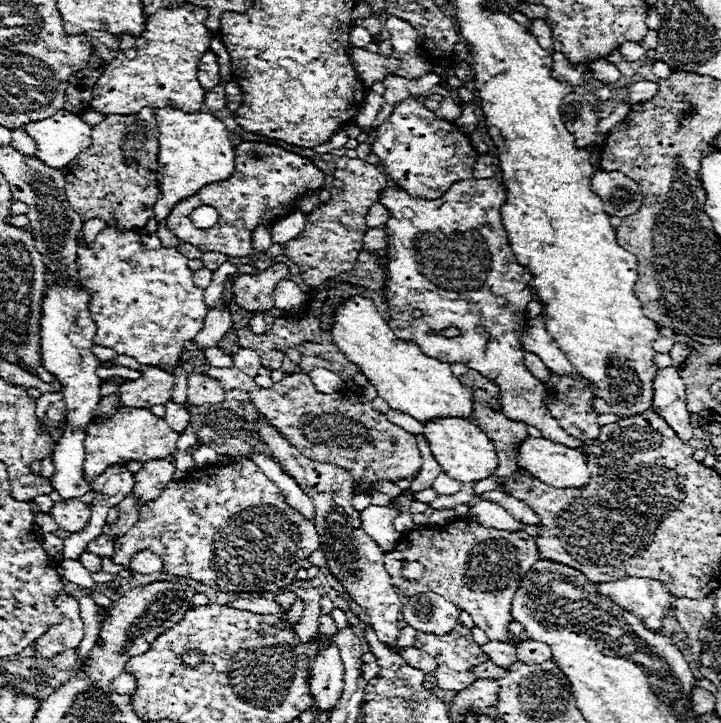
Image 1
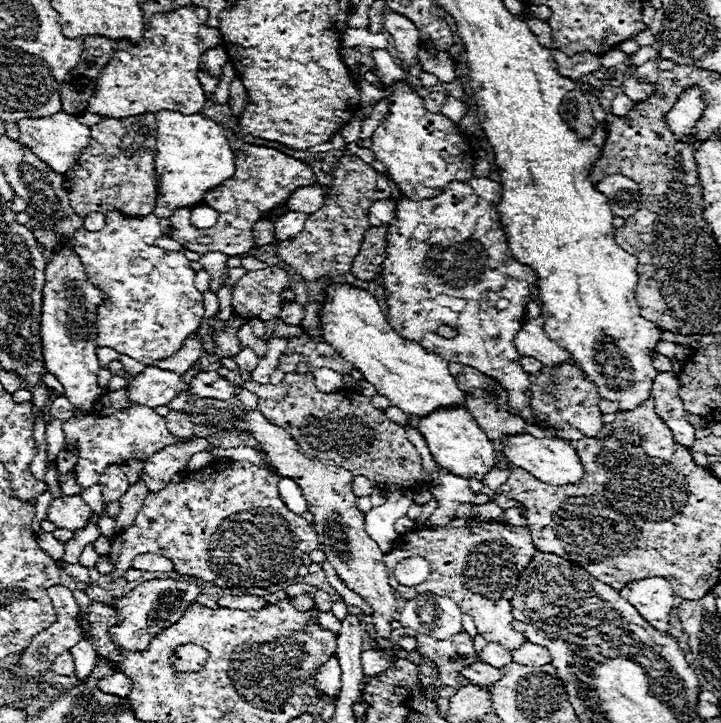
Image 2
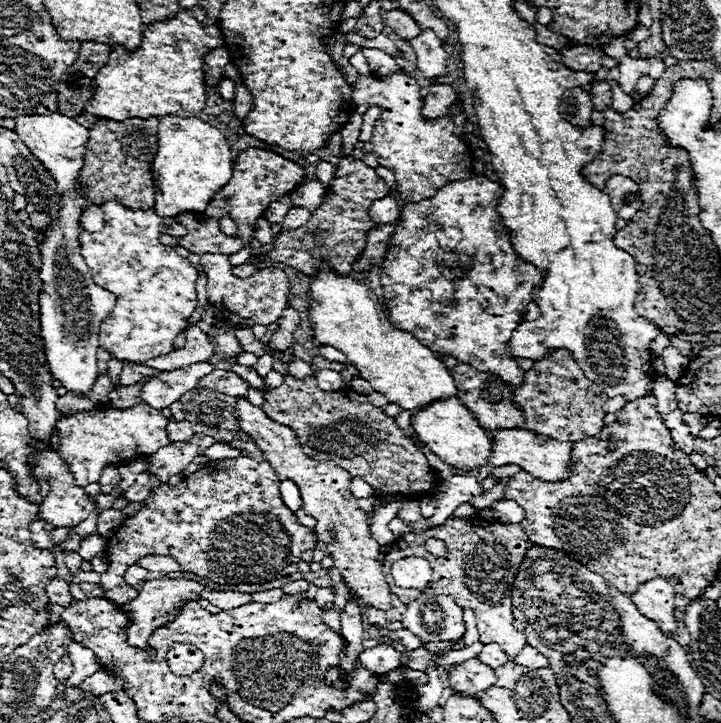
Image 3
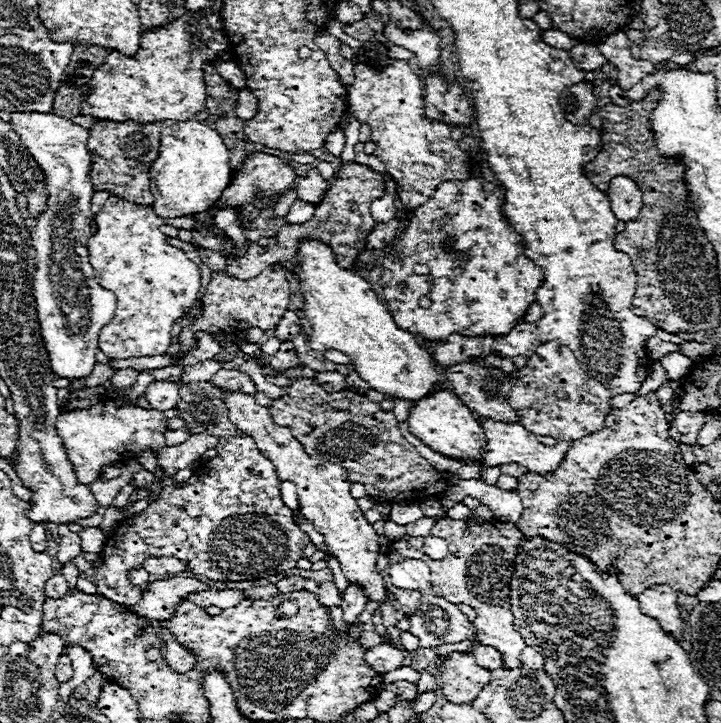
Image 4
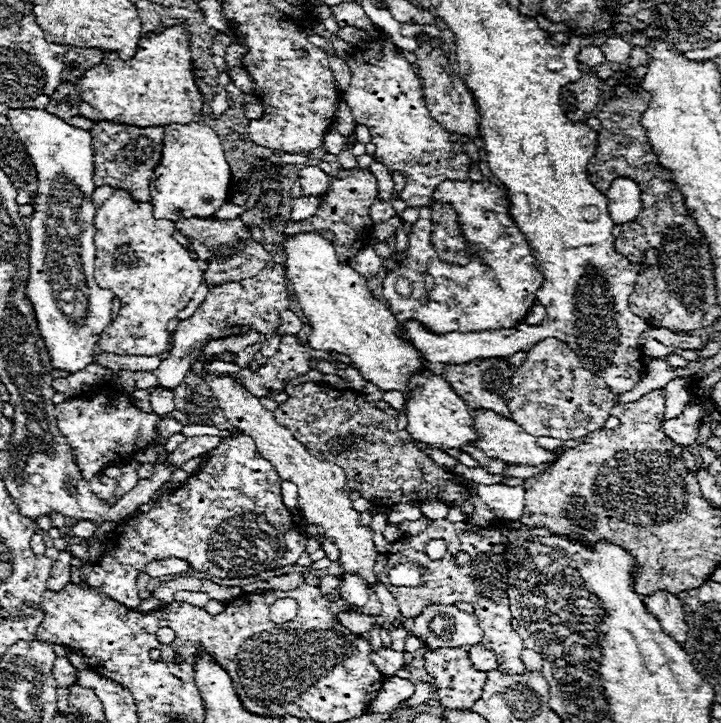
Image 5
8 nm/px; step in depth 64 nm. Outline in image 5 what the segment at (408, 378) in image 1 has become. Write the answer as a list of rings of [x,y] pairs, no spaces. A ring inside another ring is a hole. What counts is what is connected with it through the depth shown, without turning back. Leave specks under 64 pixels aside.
[[[316,232],[284,236],[276,246],[278,252],[286,256],[286,278],[292,284],[304,316],[312,324],[308,346],[350,356],[358,372],[384,392],[408,392],[408,378],[422,368],[424,358],[398,332],[398,322],[392,312],[382,302],[374,300],[366,278],[354,272],[348,264],[340,264],[334,246]]]

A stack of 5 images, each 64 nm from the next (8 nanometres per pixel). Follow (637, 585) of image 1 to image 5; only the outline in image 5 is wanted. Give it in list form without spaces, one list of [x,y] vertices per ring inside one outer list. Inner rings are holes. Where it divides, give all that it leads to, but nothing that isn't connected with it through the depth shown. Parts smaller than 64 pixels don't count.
[[[660,590],[652,596],[644,596],[644,604],[652,610],[652,614],[656,614],[656,618],[660,618],[664,632],[672,634],[672,638],[684,646],[688,640],[688,624],[684,620],[682,600],[666,590]]]

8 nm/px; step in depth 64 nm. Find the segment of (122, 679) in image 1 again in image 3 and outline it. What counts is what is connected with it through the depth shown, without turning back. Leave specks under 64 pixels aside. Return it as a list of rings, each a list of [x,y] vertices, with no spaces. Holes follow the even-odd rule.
[[[98,670],[96,674],[92,674],[90,678],[86,678],[80,684],[80,690],[90,692],[94,696],[100,696],[104,692],[124,690],[124,682],[120,678],[112,678],[110,674],[106,674],[104,670]]]

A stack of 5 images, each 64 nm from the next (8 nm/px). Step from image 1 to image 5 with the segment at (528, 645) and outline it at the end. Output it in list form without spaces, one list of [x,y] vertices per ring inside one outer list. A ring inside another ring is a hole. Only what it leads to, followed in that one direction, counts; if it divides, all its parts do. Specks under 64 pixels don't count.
[[[524,648],[522,650],[522,662],[528,666],[528,670],[540,670],[542,668],[542,662],[540,662],[540,654],[536,654],[534,650],[528,650],[528,648]]]

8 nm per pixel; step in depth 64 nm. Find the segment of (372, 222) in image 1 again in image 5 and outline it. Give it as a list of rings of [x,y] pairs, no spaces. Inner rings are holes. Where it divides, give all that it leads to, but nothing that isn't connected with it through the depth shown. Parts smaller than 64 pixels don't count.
[[[376,200],[372,206],[370,206],[370,218],[374,224],[382,224],[386,220],[390,220],[394,216],[394,208],[390,202],[382,202],[382,200]]]

